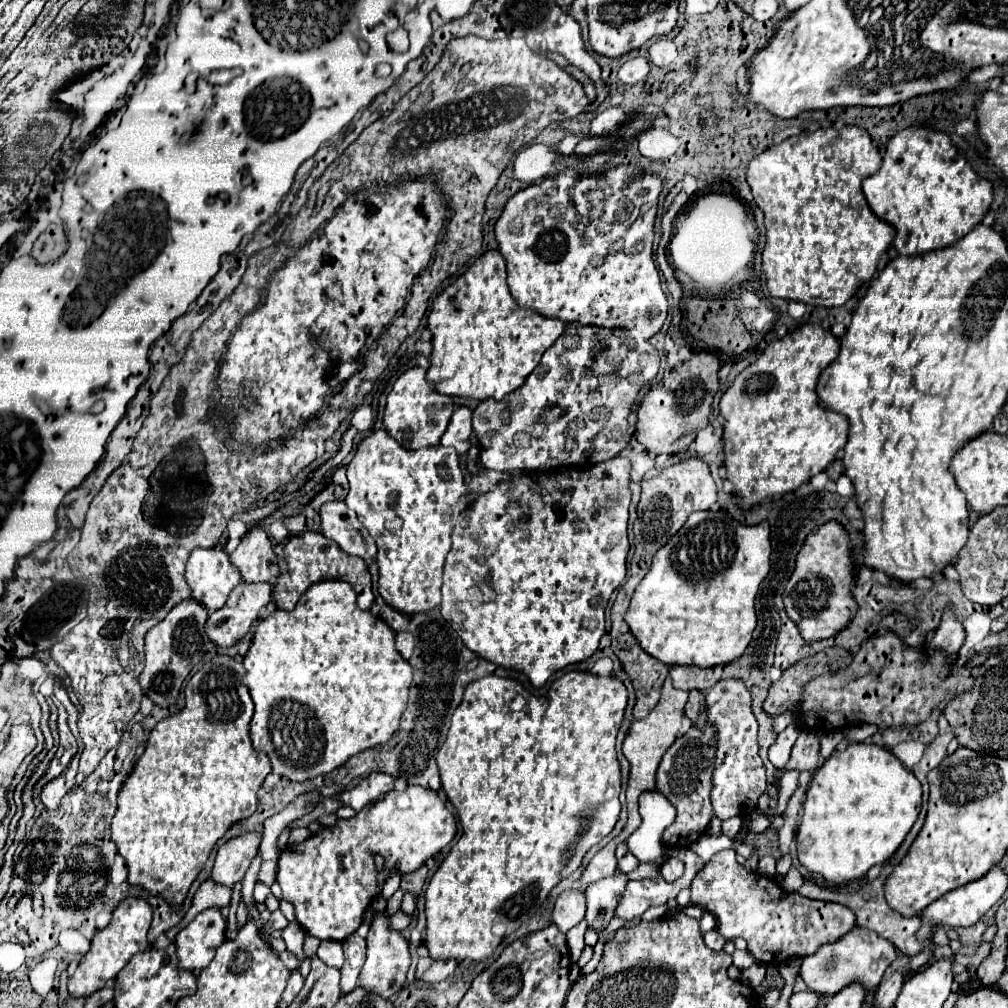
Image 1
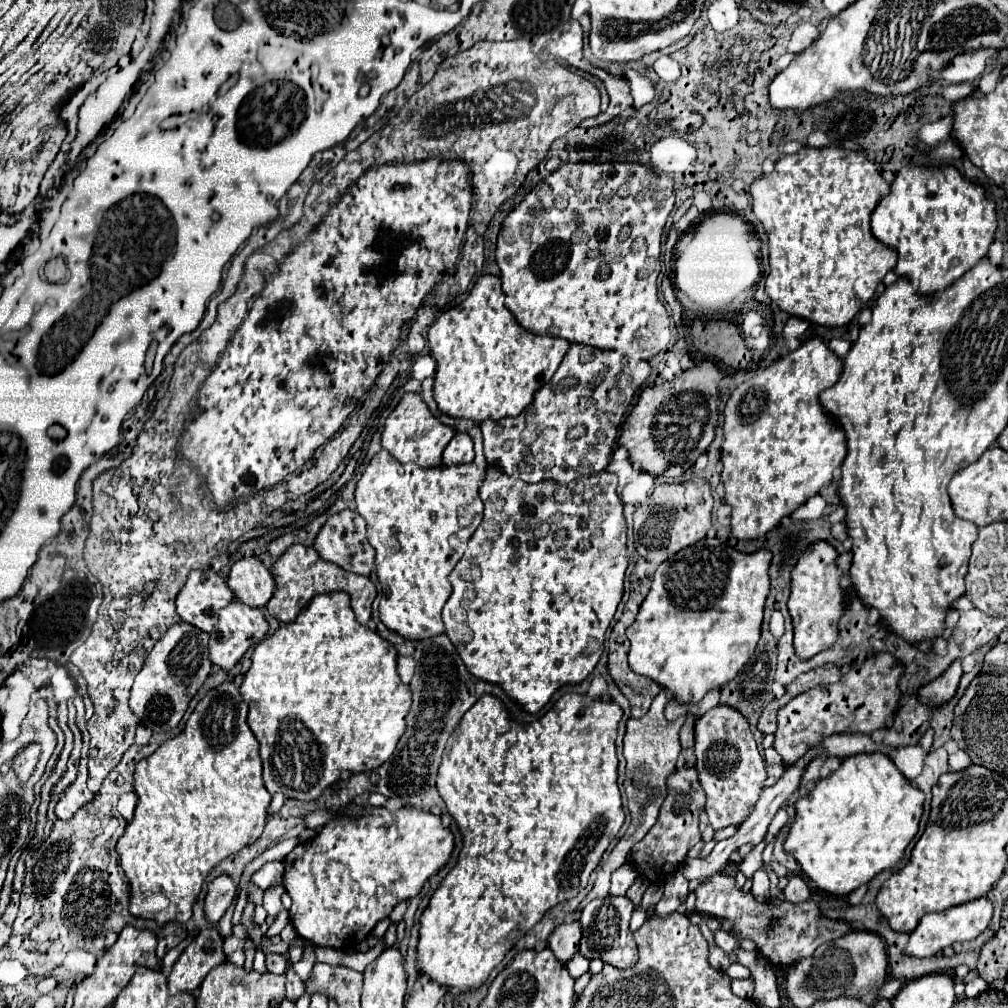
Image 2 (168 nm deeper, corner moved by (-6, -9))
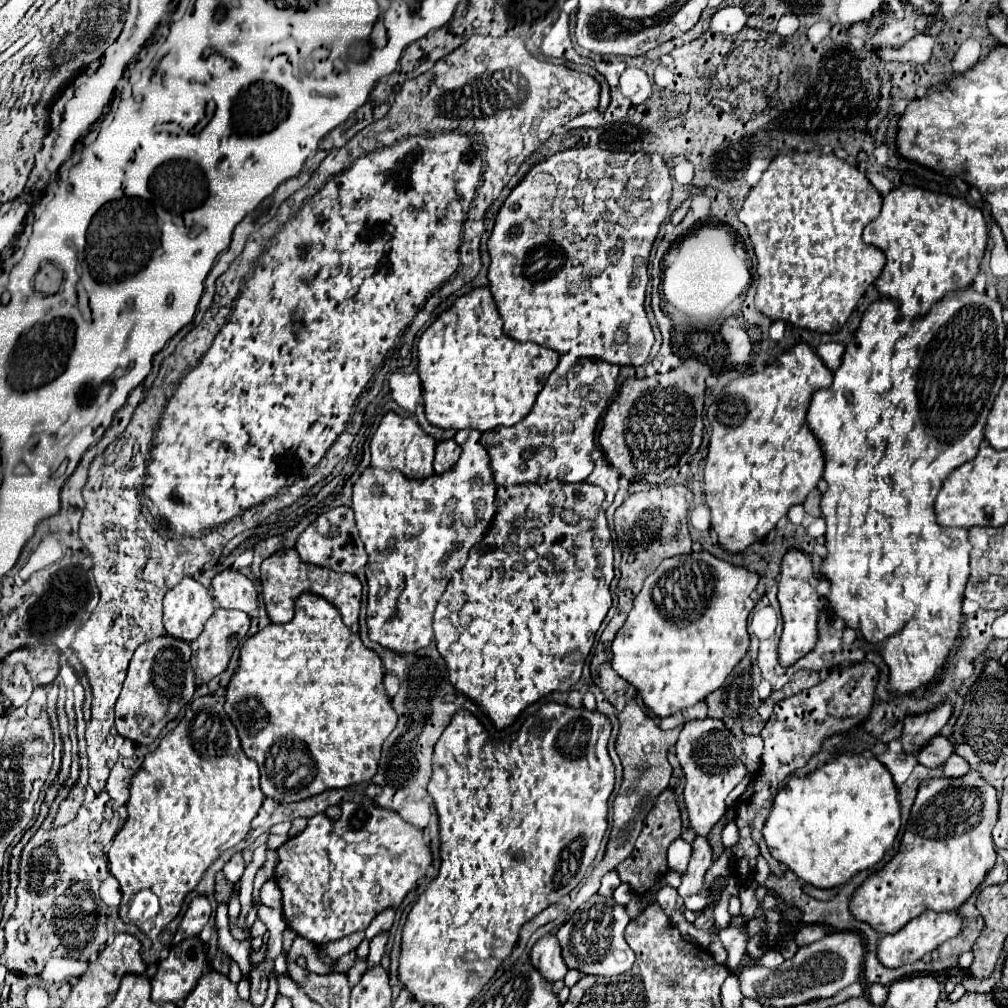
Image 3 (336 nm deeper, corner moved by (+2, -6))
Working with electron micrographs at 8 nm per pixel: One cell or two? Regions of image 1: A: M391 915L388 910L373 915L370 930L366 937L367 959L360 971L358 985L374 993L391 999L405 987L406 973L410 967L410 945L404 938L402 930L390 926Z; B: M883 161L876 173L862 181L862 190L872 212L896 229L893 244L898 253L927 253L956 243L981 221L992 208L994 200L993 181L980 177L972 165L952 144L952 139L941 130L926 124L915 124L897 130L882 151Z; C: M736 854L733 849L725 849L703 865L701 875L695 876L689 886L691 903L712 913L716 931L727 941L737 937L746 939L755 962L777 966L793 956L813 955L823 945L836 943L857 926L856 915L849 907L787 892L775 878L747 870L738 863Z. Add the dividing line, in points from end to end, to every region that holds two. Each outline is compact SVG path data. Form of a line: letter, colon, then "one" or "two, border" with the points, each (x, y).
A: one
B: one
C: one

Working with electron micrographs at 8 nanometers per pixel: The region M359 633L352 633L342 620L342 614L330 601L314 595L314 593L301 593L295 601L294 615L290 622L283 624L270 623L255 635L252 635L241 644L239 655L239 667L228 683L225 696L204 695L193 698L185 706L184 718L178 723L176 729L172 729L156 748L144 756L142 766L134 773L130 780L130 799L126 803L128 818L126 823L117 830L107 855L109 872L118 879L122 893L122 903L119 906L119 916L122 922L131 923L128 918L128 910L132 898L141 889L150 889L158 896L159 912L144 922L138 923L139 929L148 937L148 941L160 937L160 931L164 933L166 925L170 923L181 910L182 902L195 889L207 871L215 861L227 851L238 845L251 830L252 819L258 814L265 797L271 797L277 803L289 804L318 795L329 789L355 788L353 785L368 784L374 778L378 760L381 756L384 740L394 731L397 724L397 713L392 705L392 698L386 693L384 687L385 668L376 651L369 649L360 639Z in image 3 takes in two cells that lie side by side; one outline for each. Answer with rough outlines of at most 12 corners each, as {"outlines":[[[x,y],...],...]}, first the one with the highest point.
{"outlines":[[[330,601],[241,644],[224,711],[289,804],[364,786],[397,713]],[[225,696],[144,756],[107,855],[160,937],[265,795]]]}

